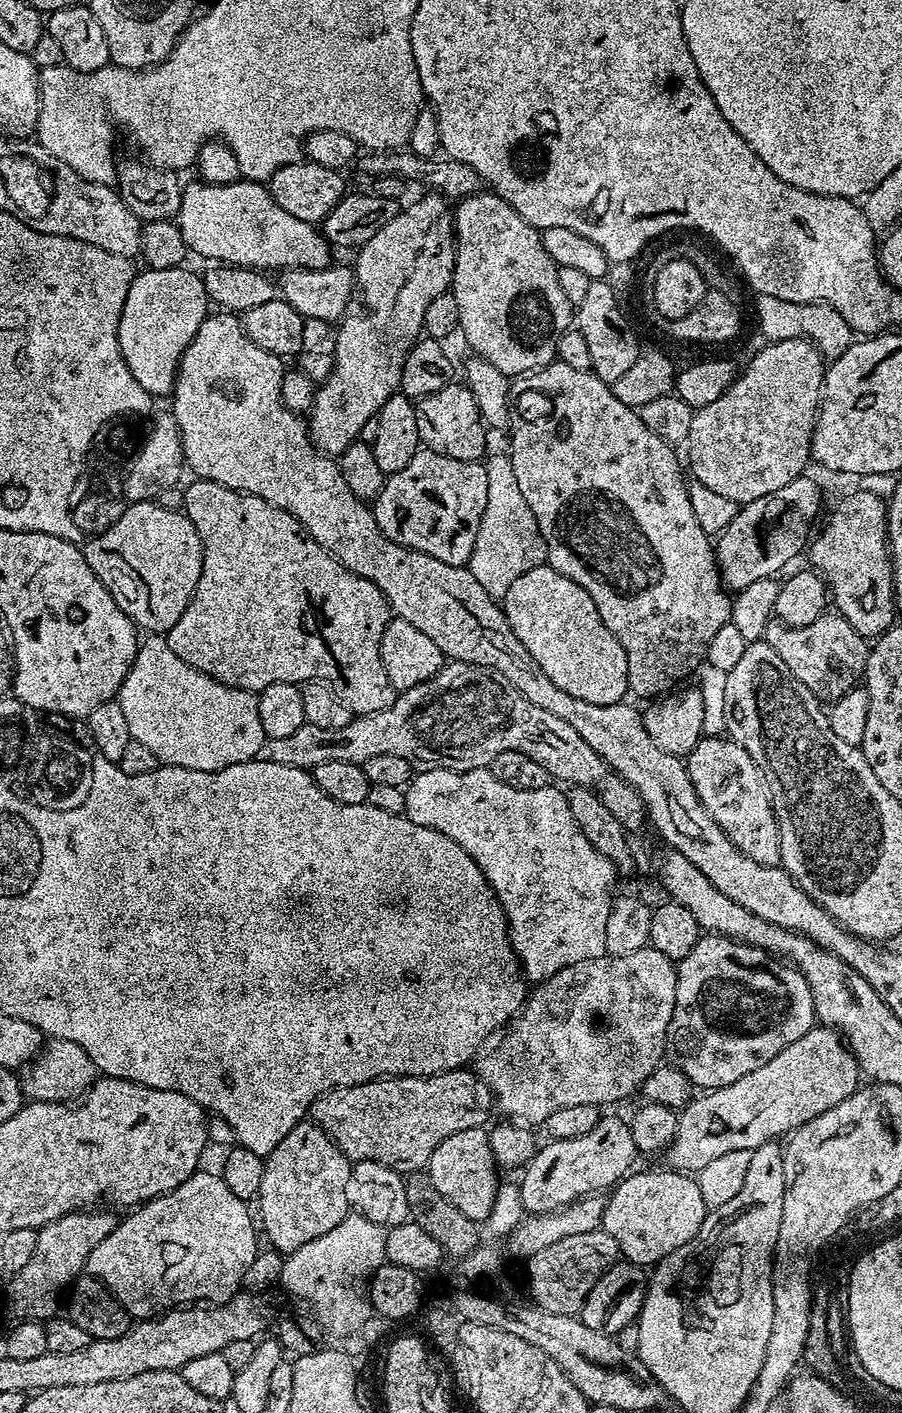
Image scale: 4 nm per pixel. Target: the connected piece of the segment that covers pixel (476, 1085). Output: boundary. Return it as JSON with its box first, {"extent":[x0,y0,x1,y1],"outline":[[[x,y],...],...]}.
{"extent":[310,1070,493,1174],"outline":[[[457,1070],[433,1076],[386,1076],[345,1088],[331,1088],[312,1103],[310,1119],[336,1143],[338,1150],[342,1150],[349,1161],[373,1160],[398,1166],[401,1173],[411,1174],[427,1169],[430,1154],[434,1154],[438,1142],[450,1138],[450,1134],[458,1134],[458,1130],[484,1128],[488,1115],[493,1115],[493,1112],[492,1092],[475,1071]]]}

